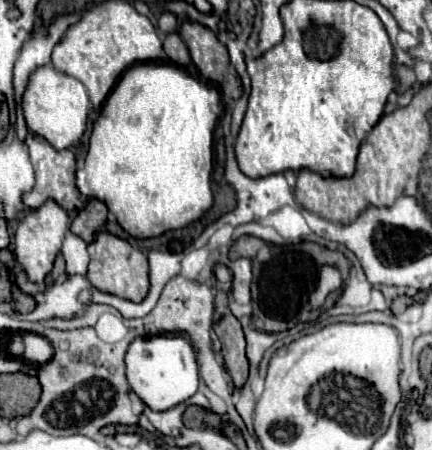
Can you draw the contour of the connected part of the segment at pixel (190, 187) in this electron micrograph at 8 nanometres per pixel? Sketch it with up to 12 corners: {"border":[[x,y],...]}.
{"border":[[133,64],[93,124],[81,194],[135,238],[213,204],[221,96]]}

